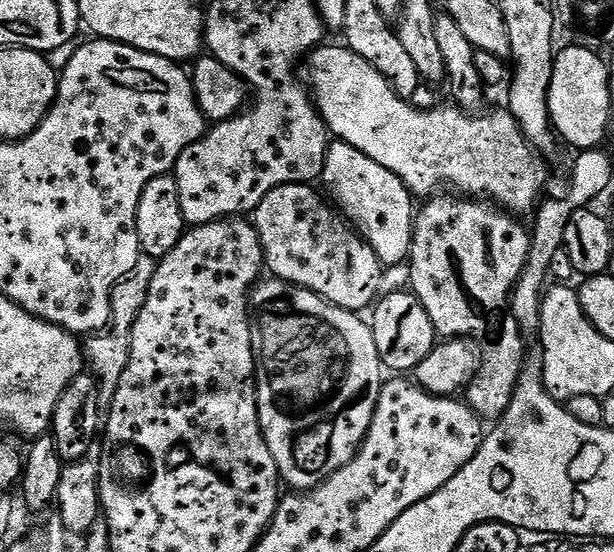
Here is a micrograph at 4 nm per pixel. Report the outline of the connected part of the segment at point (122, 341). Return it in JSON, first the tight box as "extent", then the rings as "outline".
{"extent":[82,256,157,407],"outline":[[[140,256],[138,263],[127,275],[112,288],[110,295],[110,311],[112,319],[110,328],[95,335],[89,336],[83,342],[82,348],[90,366],[91,376],[95,377],[98,386],[98,401],[101,406],[107,407],[112,403],[112,396],[118,387],[118,379],[122,377],[122,371],[126,369],[128,362],[128,336],[132,333],[132,324],[138,317],[138,311],[142,309],[142,303],[146,301],[146,291],[150,285],[150,279],[154,277],[157,258]]]}

